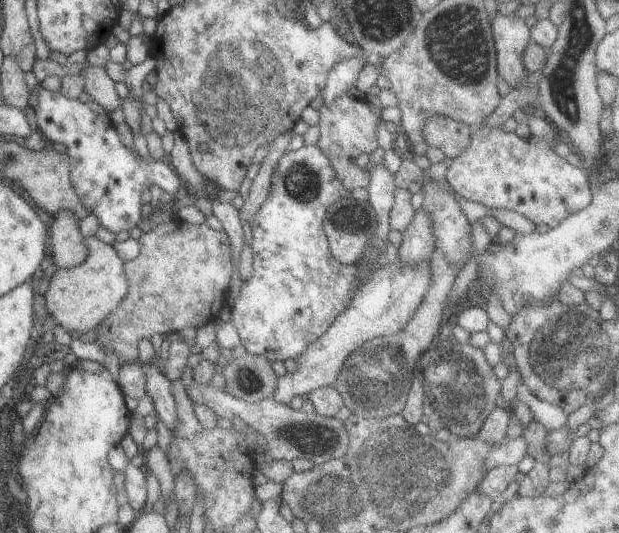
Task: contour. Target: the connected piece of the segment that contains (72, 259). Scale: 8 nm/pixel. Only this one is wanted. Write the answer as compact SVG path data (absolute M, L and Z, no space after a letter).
M67 210L58 211L52 218L51 237L48 251L57 269L75 267L86 258L78 219Z

